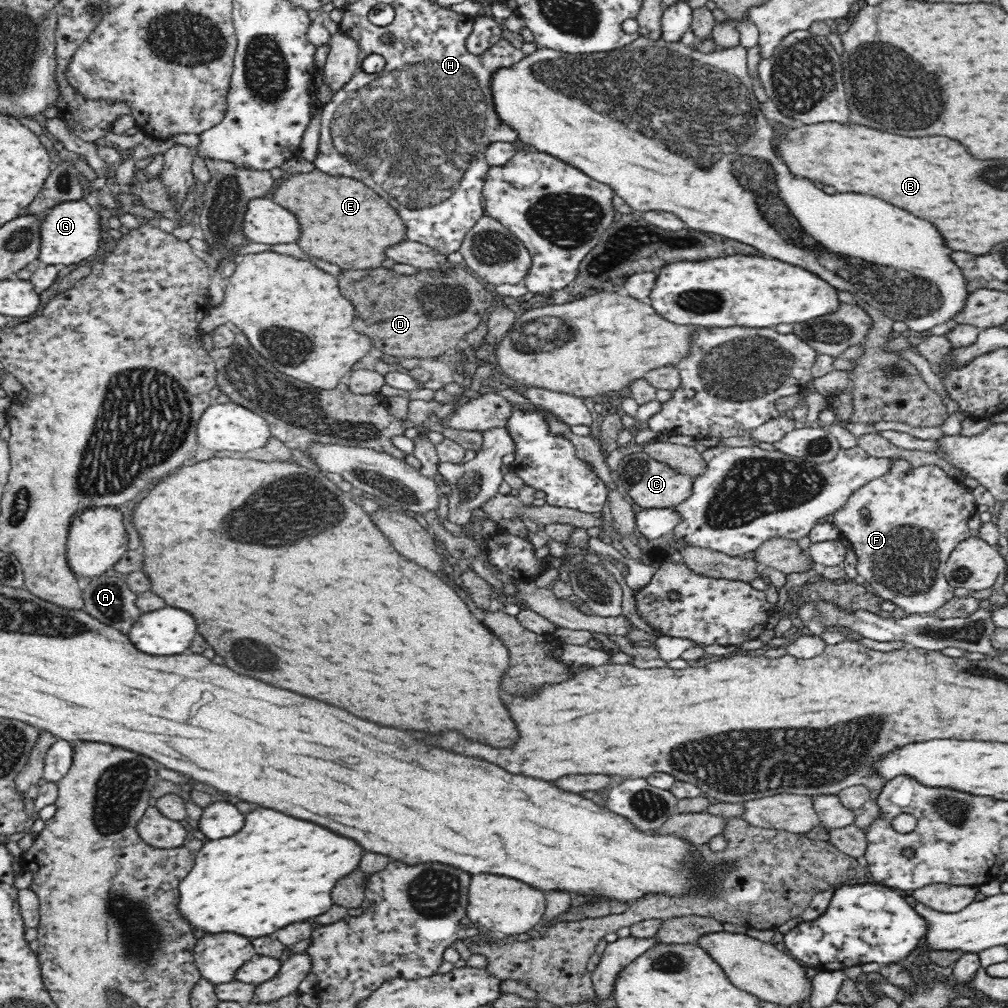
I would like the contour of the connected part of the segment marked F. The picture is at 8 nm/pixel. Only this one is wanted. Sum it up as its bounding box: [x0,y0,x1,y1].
[833,458,977,614]

